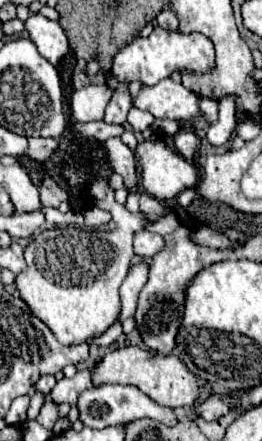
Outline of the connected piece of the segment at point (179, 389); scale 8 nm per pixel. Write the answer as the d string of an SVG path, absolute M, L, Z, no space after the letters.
M128 346L128 348L118 348L110 354L106 354L98 364L92 374L92 380L96 386L112 382L112 384L132 384L140 388L144 394L148 394L154 402L168 406L168 408L184 408L192 406L200 394L200 390L206 386L204 380L196 378L184 362L174 356L174 354L156 354L152 350L144 350L140 346Z

